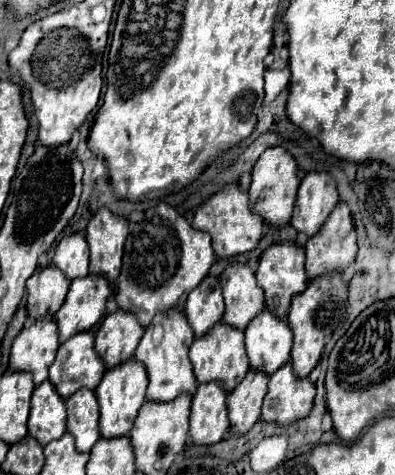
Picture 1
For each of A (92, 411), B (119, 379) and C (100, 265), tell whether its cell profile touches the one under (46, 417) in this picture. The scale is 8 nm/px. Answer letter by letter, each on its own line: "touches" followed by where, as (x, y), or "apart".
A: touches (65, 415)
B: apart
C: apart

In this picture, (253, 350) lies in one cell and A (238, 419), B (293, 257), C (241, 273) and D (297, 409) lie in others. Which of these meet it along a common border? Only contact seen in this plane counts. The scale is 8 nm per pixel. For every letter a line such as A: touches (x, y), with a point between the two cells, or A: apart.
A: touches (260, 370)
B: touches (274, 313)
C: touches (253, 316)
D: touches (278, 367)

